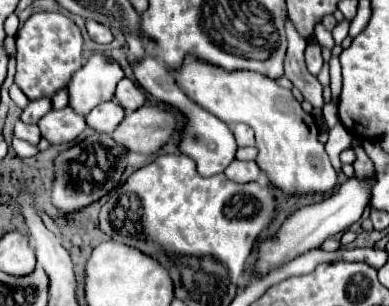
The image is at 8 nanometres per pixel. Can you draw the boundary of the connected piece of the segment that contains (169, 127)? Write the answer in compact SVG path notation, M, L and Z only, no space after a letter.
M141 106L135 112L125 114L123 122L113 132L113 140L125 146L127 152L153 154L159 150L175 130L173 112L163 106Z

